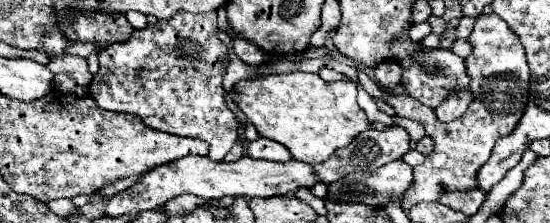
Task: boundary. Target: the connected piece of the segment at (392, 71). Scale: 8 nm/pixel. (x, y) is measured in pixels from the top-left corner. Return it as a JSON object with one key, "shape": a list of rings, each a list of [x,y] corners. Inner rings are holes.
{"shape":[[[381,61],[375,67],[375,79],[381,83],[383,89],[393,89],[403,75],[403,67],[399,65],[399,61]]]}

